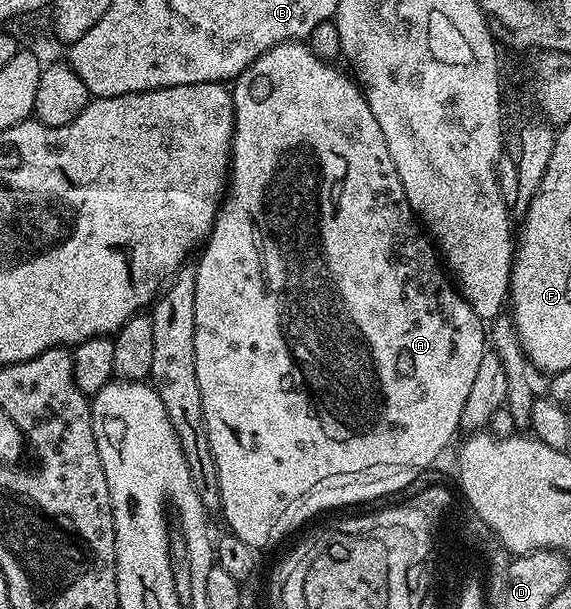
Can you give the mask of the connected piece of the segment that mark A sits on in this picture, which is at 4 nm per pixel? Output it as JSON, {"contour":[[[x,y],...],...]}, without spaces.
{"contour":[[[299,40],[299,41],[296,41],[296,42],[288,42],[288,41],[284,41],[284,42],[282,42],[282,43],[281,43],[281,44],[279,44],[279,45],[278,45],[278,46],[274,46],[274,47],[273,47],[273,48],[272,48],[272,49],[270,49],[270,50],[269,50],[269,51],[268,51],[268,52],[264,52],[264,53],[263,53],[263,54],[262,54],[262,55],[261,55],[261,56],[260,56],[260,57],[258,57],[258,59],[256,59],[256,61],[255,61],[255,62],[253,62],[253,63],[252,63],[252,64],[251,64],[251,65],[250,65],[250,66],[249,66],[249,67],[248,67],[248,69],[247,69],[247,70],[246,70],[246,71],[244,71],[244,72],[243,72],[243,74],[240,74],[240,75],[238,75],[238,77],[237,77],[237,78],[235,78],[235,79],[233,79],[233,82],[232,82],[232,93],[233,93],[233,96],[234,96],[234,135],[233,135],[233,136],[232,136],[232,140],[231,140],[231,141],[230,141],[230,168],[229,168],[229,171],[228,171],[228,189],[227,189],[227,191],[226,191],[226,193],[225,193],[225,195],[224,195],[224,197],[223,197],[223,199],[222,199],[222,205],[221,205],[221,207],[220,207],[220,209],[219,209],[219,211],[218,211],[218,215],[217,215],[217,216],[216,216],[216,220],[215,220],[215,221],[214,221],[214,227],[213,227],[213,228],[211,228],[211,230],[210,230],[210,236],[209,236],[209,238],[207,238],[207,239],[206,239],[206,241],[205,241],[205,243],[204,243],[204,245],[203,245],[203,246],[202,246],[202,247],[201,247],[201,250],[200,250],[200,255],[201,255],[201,254],[202,254],[202,259],[200,259],[200,260],[199,260],[199,262],[198,262],[198,271],[196,271],[196,272],[195,272],[195,274],[194,274],[194,282],[193,282],[193,281],[192,281],[192,289],[193,289],[193,292],[194,292],[194,307],[195,307],[195,308],[196,308],[196,324],[195,324],[195,325],[194,325],[194,352],[195,352],[195,354],[196,354],[196,384],[198,384],[198,385],[199,385],[199,386],[200,386],[200,396],[201,396],[201,397],[202,397],[202,407],[203,407],[203,408],[204,408],[204,424],[205,424],[205,425],[206,425],[206,431],[207,431],[207,432],[208,432],[208,444],[209,444],[209,445],[210,445],[210,451],[211,451],[211,452],[212,452],[212,460],[213,460],[213,461],[214,461],[214,467],[215,467],[215,468],[216,468],[216,476],[217,476],[217,477],[218,477],[218,487],[219,487],[219,488],[220,488],[220,500],[221,500],[221,501],[222,501],[222,508],[221,508],[221,511],[220,511],[220,514],[221,514],[221,517],[222,517],[222,516],[224,516],[224,517],[226,517],[226,522],[227,522],[227,524],[228,524],[228,525],[230,525],[230,526],[227,526],[227,527],[228,527],[228,530],[229,530],[229,533],[231,533],[231,534],[235,534],[235,535],[236,535],[236,536],[240,536],[240,540],[244,540],[244,544],[249,544],[249,543],[250,543],[250,542],[266,542],[266,534],[270,534],[270,522],[274,522],[274,518],[278,518],[278,510],[282,510],[282,506],[286,506],[286,502],[290,502],[290,498],[298,498],[298,494],[302,494],[302,490],[306,490],[306,486],[314,486],[314,482],[318,482],[318,478],[326,478],[326,477],[327,477],[327,476],[328,476],[328,475],[330,475],[330,474],[338,474],[338,470],[359,470],[359,469],[360,469],[360,467],[362,467],[362,466],[370,466],[370,462],[401,462],[401,463],[402,463],[402,462],[426,462],[426,463],[427,463],[427,464],[428,464],[428,465],[429,465],[429,466],[430,466],[430,467],[433,467],[433,466],[434,466],[434,465],[435,465],[435,463],[437,463],[437,458],[438,458],[438,457],[440,457],[440,456],[441,456],[441,454],[442,454],[442,449],[444,449],[444,448],[445,448],[445,446],[446,446],[446,445],[448,445],[448,444],[449,444],[449,442],[450,442],[450,441],[452,441],[452,440],[453,440],[453,438],[454,438],[454,433],[456,433],[456,432],[457,432],[457,433],[459,433],[459,430],[460,430],[460,427],[461,427],[461,425],[462,425],[462,413],[463,413],[463,412],[464,412],[464,400],[468,400],[468,392],[469,392],[469,391],[470,391],[470,390],[471,390],[471,389],[472,389],[472,383],[474,383],[474,381],[476,381],[476,372],[477,372],[477,370],[479,370],[479,368],[480,368],[480,360],[484,360],[484,356],[485,356],[485,355],[486,355],[486,353],[488,353],[488,330],[487,330],[487,327],[486,327],[486,326],[485,326],[485,325],[484,325],[484,319],[482,319],[482,318],[481,318],[481,316],[480,316],[480,315],[479,315],[479,314],[477,314],[477,312],[476,312],[476,311],[474,311],[474,310],[473,310],[473,309],[472,309],[472,307],[470,307],[470,306],[469,306],[469,304],[467,304],[467,302],[465,302],[465,301],[464,301],[464,299],[462,299],[462,295],[461,295],[461,294],[459,294],[459,293],[458,293],[458,291],[457,291],[457,289],[455,289],[455,287],[454,287],[454,286],[453,286],[453,285],[452,285],[452,282],[451,282],[451,279],[450,279],[450,278],[449,278],[449,277],[448,277],[448,274],[447,274],[447,271],[446,271],[446,270],[445,270],[445,269],[444,269],[444,266],[443,266],[443,263],[442,263],[442,262],[441,262],[441,261],[440,261],[440,258],[439,258],[439,255],[438,255],[438,254],[437,254],[437,253],[436,253],[436,247],[435,247],[435,245],[434,245],[434,243],[433,243],[433,241],[431,241],[431,239],[430,239],[430,238],[429,238],[429,237],[427,237],[427,235],[426,235],[426,234],[425,234],[425,233],[424,233],[424,230],[423,230],[423,227],[422,227],[422,226],[421,226],[421,225],[420,225],[420,223],[419,223],[419,221],[418,221],[418,219],[417,219],[417,217],[416,217],[416,215],[415,215],[415,212],[414,212],[414,210],[413,210],[413,209],[412,209],[412,207],[410,207],[410,205],[409,205],[409,204],[408,204],[408,196],[404,196],[404,184],[400,184],[400,172],[396,172],[396,164],[392,164],[392,152],[388,152],[388,144],[384,144],[384,132],[380,132],[380,124],[376,124],[376,116],[372,116],[372,108],[371,108],[371,107],[370,107],[370,106],[369,106],[369,104],[368,104],[368,103],[366,103],[366,95],[365,95],[365,93],[363,93],[363,91],[362,91],[362,90],[361,90],[361,89],[360,89],[360,86],[359,86],[359,83],[358,83],[358,82],[357,82],[357,81],[355,81],[355,79],[354,79],[354,78],[353,78],[353,77],[351,77],[351,75],[350,75],[350,74],[349,74],[349,73],[346,73],[346,74],[341,74],[341,72],[340,72],[340,71],[338,71],[338,70],[337,70],[337,68],[336,68],[336,67],[334,67],[334,64],[331,64],[331,63],[330,63],[330,62],[329,62],[329,61],[327,61],[327,59],[324,59],[324,58],[322,58],[322,57],[321,57],[321,56],[320,56],[320,55],[318,55],[318,54],[315,54],[315,53],[314,53],[314,51],[313,51],[313,50],[311,50],[311,49],[310,49],[310,47],[309,47],[309,45],[307,45],[307,43],[306,43],[306,42],[305,42],[305,41],[302,41],[302,40]]]}

